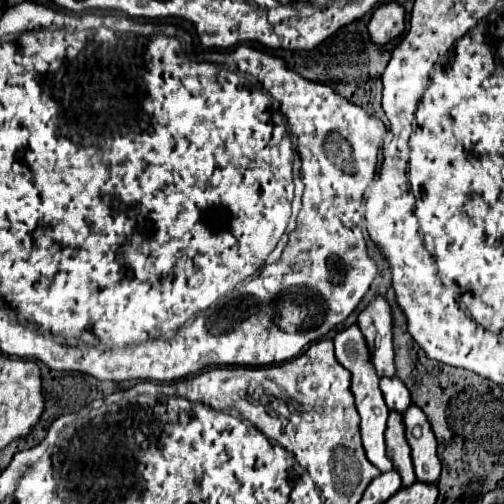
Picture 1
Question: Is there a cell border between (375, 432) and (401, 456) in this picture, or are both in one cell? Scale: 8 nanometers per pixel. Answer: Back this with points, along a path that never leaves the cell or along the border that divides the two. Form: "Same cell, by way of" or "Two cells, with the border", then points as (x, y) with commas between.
Two cells, with the border (390, 410), (387, 422), (387, 431), (385, 432), (385, 442), (388, 450), (388, 457), (392, 462), (393, 469)

